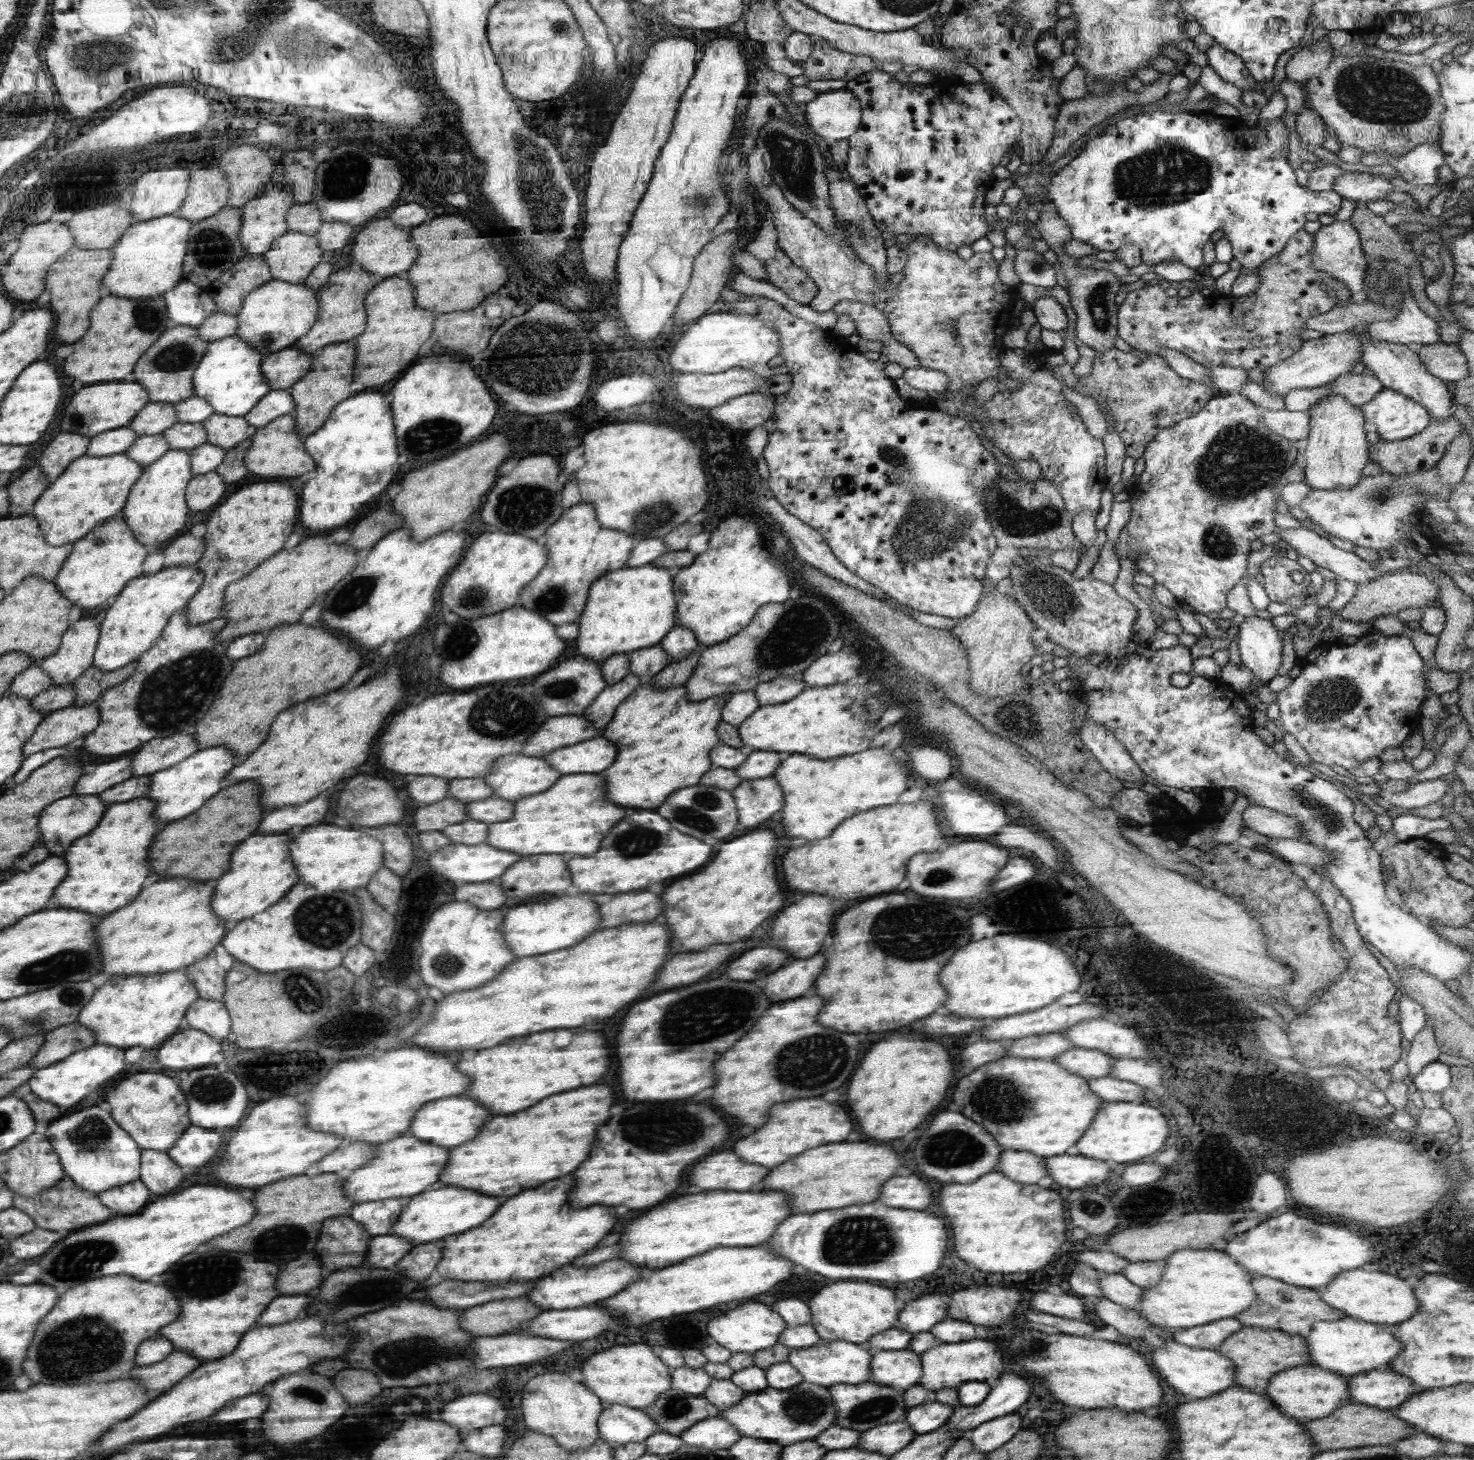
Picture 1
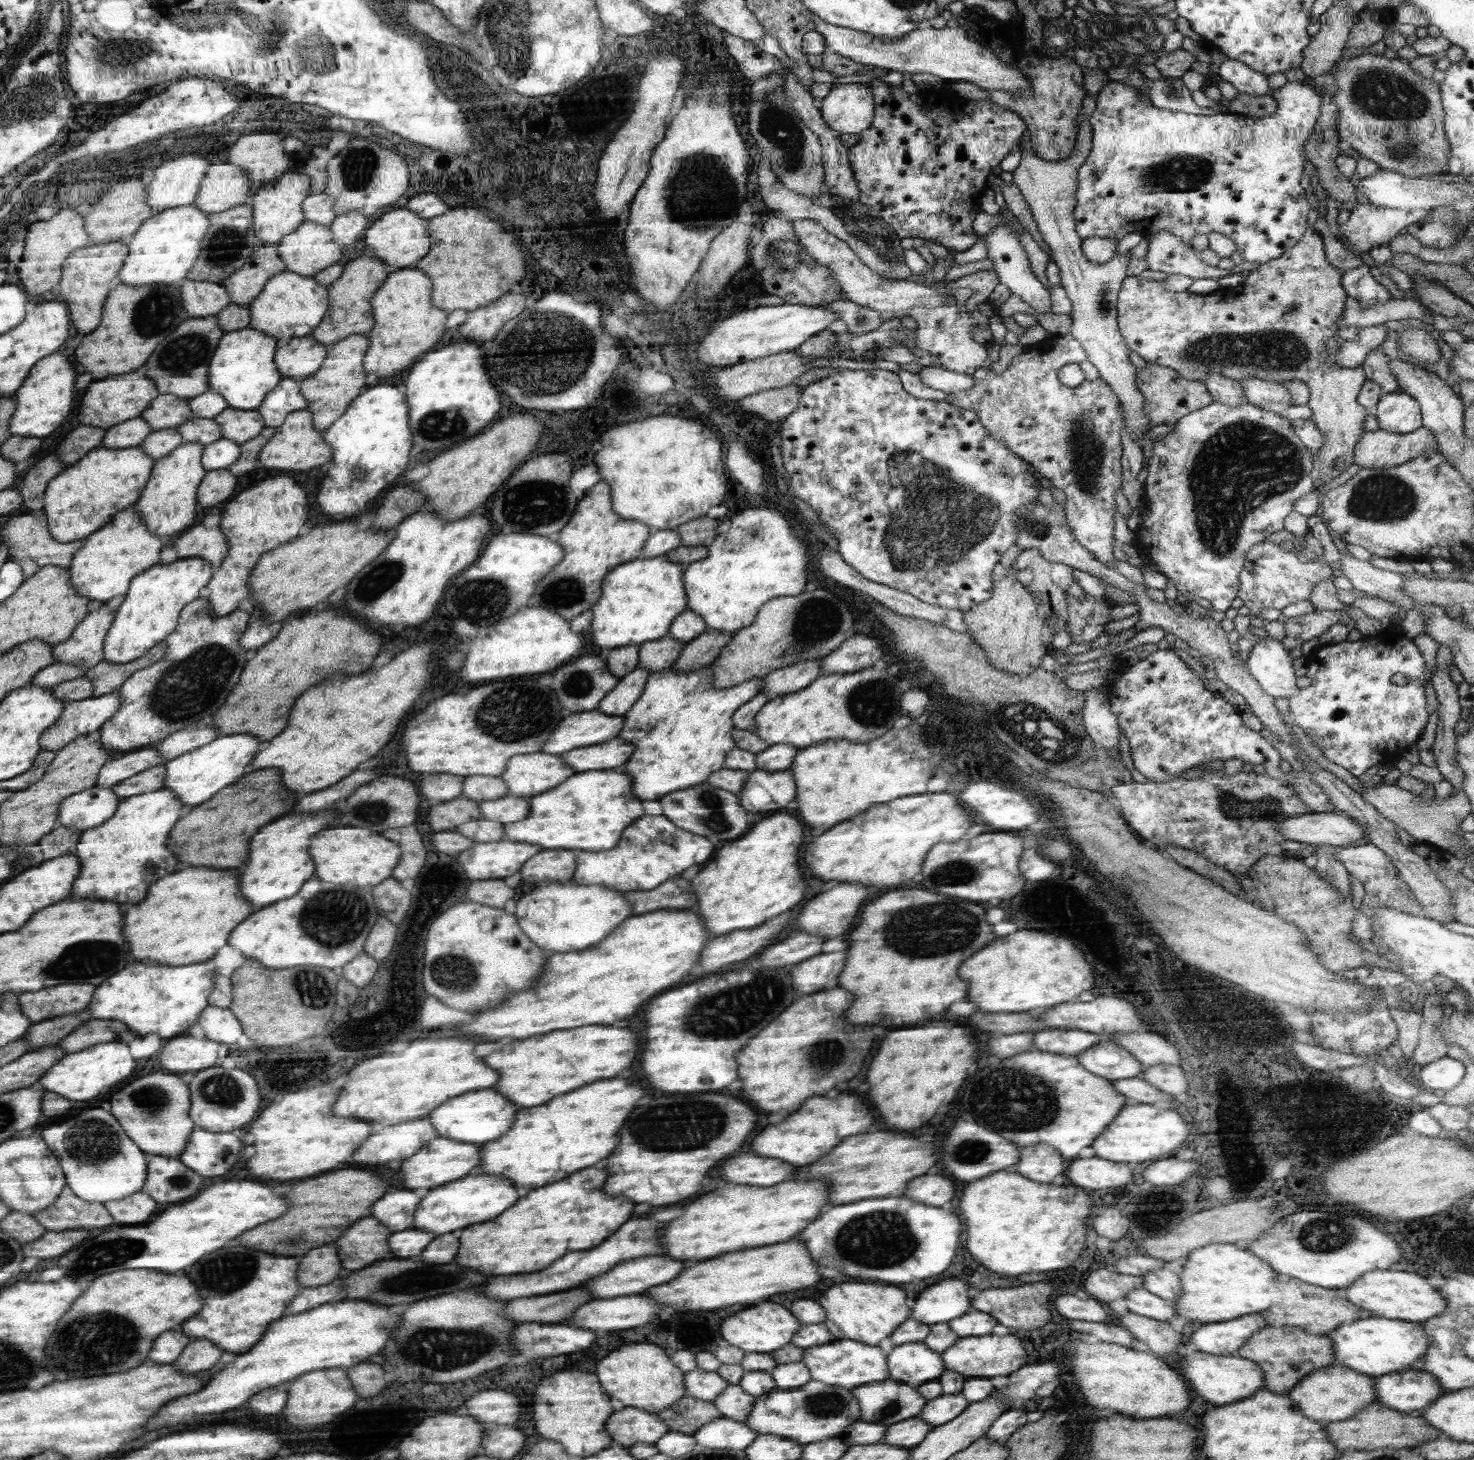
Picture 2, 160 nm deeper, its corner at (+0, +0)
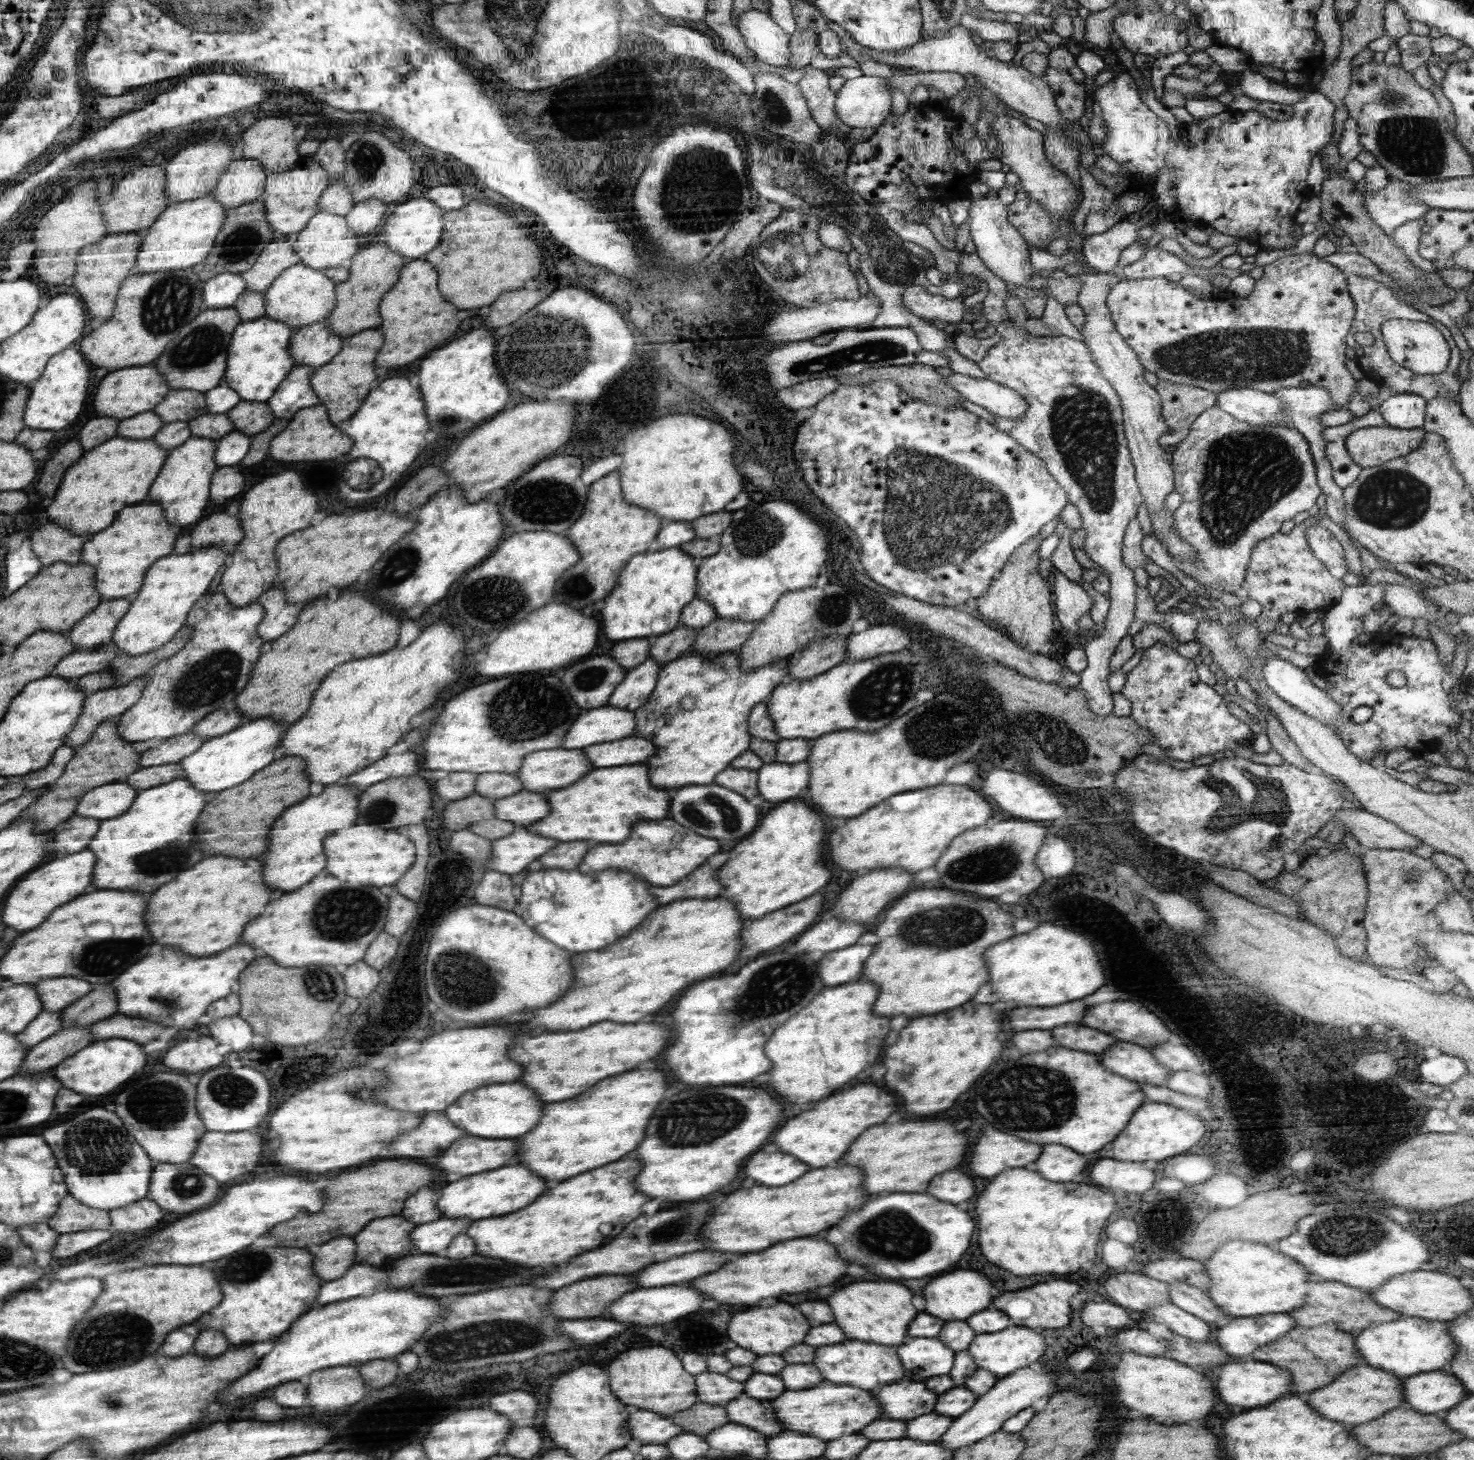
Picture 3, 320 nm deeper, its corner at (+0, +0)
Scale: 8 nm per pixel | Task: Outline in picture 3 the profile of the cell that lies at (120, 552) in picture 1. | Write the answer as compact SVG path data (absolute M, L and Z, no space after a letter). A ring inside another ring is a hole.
M138 504L138 506L128 506L126 510L122 510L122 514L118 517L118 520L114 521L112 525L109 526L108 530L101 530L100 532L95 533L91 536L89 541L85 542L84 549L82 551L82 563L89 564L97 570L97 580L96 587L101 593L102 600L104 599L126 599L126 596L130 594L136 594L141 590L141 586L144 584L145 574L150 568L152 568L154 562L158 559L168 557L169 554L172 554L172 548L174 548L174 542L176 542L176 532L172 530L172 523L166 518L165 510L156 506L156 504Z

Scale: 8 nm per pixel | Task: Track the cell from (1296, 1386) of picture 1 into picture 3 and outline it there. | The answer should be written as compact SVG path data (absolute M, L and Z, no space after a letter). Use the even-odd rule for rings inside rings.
M1357 1364L1341 1374L1340 1378L1335 1378L1330 1386L1314 1390L1308 1398L1308 1404L1330 1420L1352 1424L1352 1426L1366 1424L1372 1422L1374 1418L1380 1418L1380 1414L1402 1404L1402 1378L1394 1374L1386 1374L1384 1370L1376 1370L1368 1364L1362 1366Z

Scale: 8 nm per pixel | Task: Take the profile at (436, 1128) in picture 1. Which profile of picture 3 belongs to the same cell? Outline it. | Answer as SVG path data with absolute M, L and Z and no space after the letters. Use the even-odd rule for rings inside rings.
M512 1082L512 1084L494 1084L494 1086L484 1086L482 1090L472 1090L470 1094L466 1094L466 1098L457 1098L449 1108L450 1110L444 1112L454 1126L464 1128L474 1136L518 1138L530 1132L540 1122L544 1102L528 1086Z

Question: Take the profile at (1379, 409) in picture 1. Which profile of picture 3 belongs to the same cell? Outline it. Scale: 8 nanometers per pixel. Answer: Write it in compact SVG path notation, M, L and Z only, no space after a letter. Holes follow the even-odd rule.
M1396 393L1383 400L1378 410L1387 425L1399 429L1423 428L1427 418L1427 400L1418 394Z

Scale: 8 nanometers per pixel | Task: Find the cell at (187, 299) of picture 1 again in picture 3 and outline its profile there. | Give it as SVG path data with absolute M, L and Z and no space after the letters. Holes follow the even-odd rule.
M226 272L204 282L202 302L207 309L234 307L246 289L246 281L241 273Z

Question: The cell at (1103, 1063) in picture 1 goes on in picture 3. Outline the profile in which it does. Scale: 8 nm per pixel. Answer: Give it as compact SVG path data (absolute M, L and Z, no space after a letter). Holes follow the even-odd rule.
M1117 1041L1098 1056L1108 1070L1139 1083L1166 1085L1168 1075L1173 1073L1154 1058L1150 1049L1134 1043Z

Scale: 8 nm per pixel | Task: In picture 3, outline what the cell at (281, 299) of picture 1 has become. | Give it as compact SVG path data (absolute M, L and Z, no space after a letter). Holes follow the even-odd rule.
M299 264L286 269L264 293L265 316L284 321L295 329L329 318L337 305L337 283L314 267Z

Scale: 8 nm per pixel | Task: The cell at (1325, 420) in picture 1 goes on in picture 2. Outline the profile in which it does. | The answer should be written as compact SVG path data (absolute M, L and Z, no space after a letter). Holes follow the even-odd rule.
M1308 225L1308 228L1306 228L1306 231L1302 234L1302 238L1298 241L1298 244L1286 251L1284 255L1264 264L1260 264L1259 269L1252 270L1248 278L1245 278L1241 285L1238 285L1231 290L1216 291L1215 293L1208 295L1196 295L1190 293L1189 291L1171 292L1169 288L1165 287L1164 284L1160 284L1160 282L1136 276L1128 276L1126 280L1124 280L1124 284L1122 284L1122 288L1120 288L1120 292L1118 294L1117 323L1128 348L1136 352L1136 354L1142 357L1146 363L1168 367L1188 380L1200 381L1207 372L1215 372L1216 374L1221 374L1222 376L1231 378L1235 381L1242 380L1247 376L1252 378L1261 378L1262 380L1272 382L1294 380L1294 378L1296 378L1296 380L1302 380L1304 384L1307 384L1310 391L1310 397L1307 405L1313 412L1313 417L1311 419L1325 436L1323 447L1319 450L1319 452L1317 452L1317 454L1314 455L1316 455L1316 460L1320 460L1318 462L1318 468L1320 468L1320 476L1326 484L1326 482L1330 482L1330 480L1337 477L1344 472L1344 470L1354 464L1354 447L1356 446L1360 435L1364 432L1364 419L1368 414L1372 413L1373 410L1364 408L1364 406L1358 404L1357 401L1358 393L1367 379L1363 369L1361 367L1348 369L1336 366L1334 362L1330 362L1330 354L1328 354L1328 350L1326 350L1326 340L1337 336L1337 330L1341 328L1337 322L1339 322L1342 318L1346 300L1349 297L1342 287L1342 272L1328 262L1324 247L1322 236L1320 236L1314 228L1311 228L1311 226Z

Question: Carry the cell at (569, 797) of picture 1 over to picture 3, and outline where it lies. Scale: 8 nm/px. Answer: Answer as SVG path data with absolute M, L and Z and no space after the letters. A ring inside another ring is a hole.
M616 766L596 768L582 782L554 790L548 794L550 816L530 826L536 834L554 836L562 842L568 840L598 840L598 842L624 842L632 826L642 820L662 820L668 816L668 792L650 784L648 766Z

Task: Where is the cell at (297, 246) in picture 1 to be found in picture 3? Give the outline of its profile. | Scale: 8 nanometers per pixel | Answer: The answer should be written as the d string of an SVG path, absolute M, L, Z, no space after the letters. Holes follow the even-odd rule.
M317 212L306 225L306 229L292 237L294 251L297 252L300 264L314 267L316 270L345 266L359 252L357 232L346 222L346 217L337 214Z

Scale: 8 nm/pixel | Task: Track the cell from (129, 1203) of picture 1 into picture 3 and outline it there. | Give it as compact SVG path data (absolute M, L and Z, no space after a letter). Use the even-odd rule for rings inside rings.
M142 1200L118 1210L110 1210L110 1214L114 1214L114 1228L128 1234L154 1230L164 1218L162 1208L152 1200Z

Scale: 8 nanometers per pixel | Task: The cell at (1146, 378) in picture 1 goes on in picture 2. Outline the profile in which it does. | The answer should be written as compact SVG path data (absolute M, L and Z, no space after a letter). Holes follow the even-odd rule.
M1146 363L1145 369L1138 370L1136 368L1136 370L1136 386L1145 398L1143 411L1151 420L1151 424L1146 426L1147 429L1159 424L1169 424L1170 426L1177 424L1186 414L1201 410L1202 407L1215 401L1202 380L1188 380L1168 367L1150 363Z

